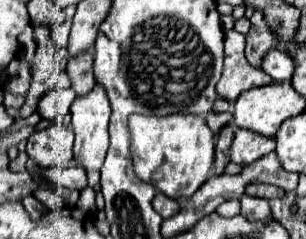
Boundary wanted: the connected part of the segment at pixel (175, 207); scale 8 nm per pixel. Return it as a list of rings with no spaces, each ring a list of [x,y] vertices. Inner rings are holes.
[[[158,193],[158,195],[154,197],[152,205],[154,205],[156,213],[160,213],[160,215],[162,215],[162,219],[168,219],[168,217],[176,215],[176,211],[180,211],[178,201],[176,201],[176,199],[168,199],[168,197],[166,197],[166,195],[162,195],[162,193]]]

